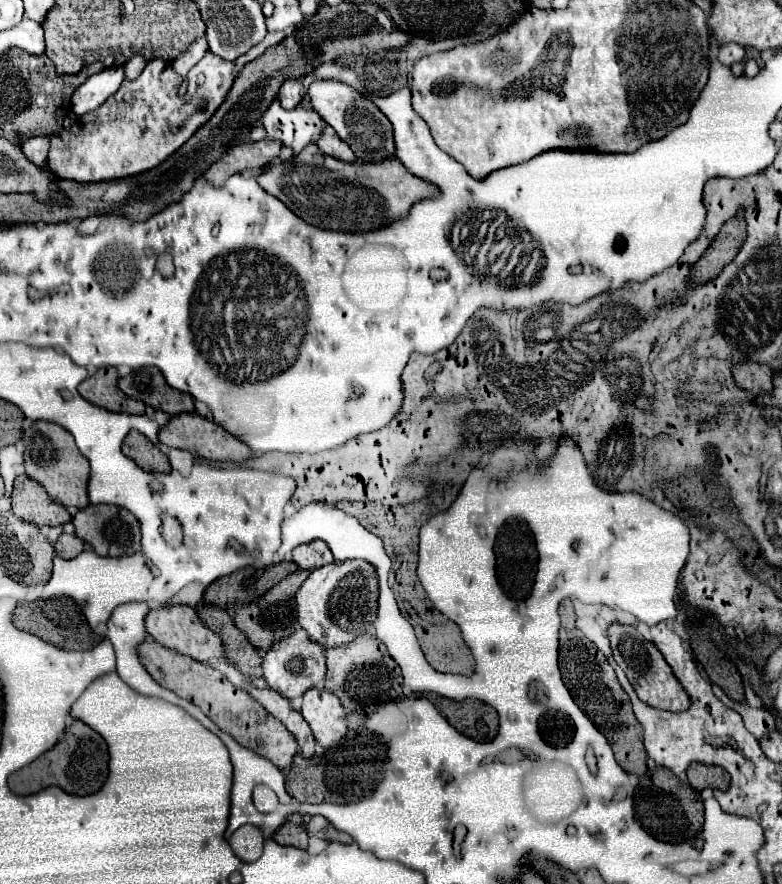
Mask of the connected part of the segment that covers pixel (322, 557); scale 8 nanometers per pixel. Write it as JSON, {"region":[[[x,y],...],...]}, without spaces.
{"region":[[[315,540],[315,542],[309,542],[309,544],[303,544],[303,546],[297,546],[293,550],[293,562],[301,568],[301,570],[315,570],[315,568],[321,568],[325,564],[331,564],[335,562],[333,554],[329,552],[327,544],[323,544],[321,540]]]}

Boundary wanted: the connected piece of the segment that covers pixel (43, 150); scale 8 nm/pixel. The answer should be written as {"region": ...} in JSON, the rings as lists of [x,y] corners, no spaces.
{"region":[[[33,136],[33,138],[27,140],[27,144],[23,142],[21,148],[23,148],[23,152],[29,156],[31,162],[43,166],[43,164],[45,164],[47,150],[49,150],[49,138],[47,138],[47,136]]]}

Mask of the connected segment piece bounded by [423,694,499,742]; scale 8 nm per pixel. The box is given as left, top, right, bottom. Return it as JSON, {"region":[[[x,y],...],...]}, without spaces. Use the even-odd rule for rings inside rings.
{"region":[[[423,694],[423,698],[431,700],[433,706],[441,712],[441,716],[461,734],[477,740],[477,742],[491,742],[499,730],[497,712],[479,702],[479,700],[463,700],[455,702],[443,698],[439,694]]]}

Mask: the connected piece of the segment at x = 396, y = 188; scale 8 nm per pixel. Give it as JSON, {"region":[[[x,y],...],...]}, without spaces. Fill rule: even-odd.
{"region":[[[309,144],[305,150],[301,150],[299,154],[295,154],[285,162],[275,158],[265,168],[265,172],[257,176],[257,182],[265,192],[281,200],[293,214],[297,214],[307,224],[339,232],[367,232],[383,226],[385,222],[405,218],[409,214],[409,208],[417,200],[433,196],[437,192],[435,186],[423,182],[421,178],[411,176],[395,158],[381,162],[341,162],[337,158],[325,156],[315,144]]]}

